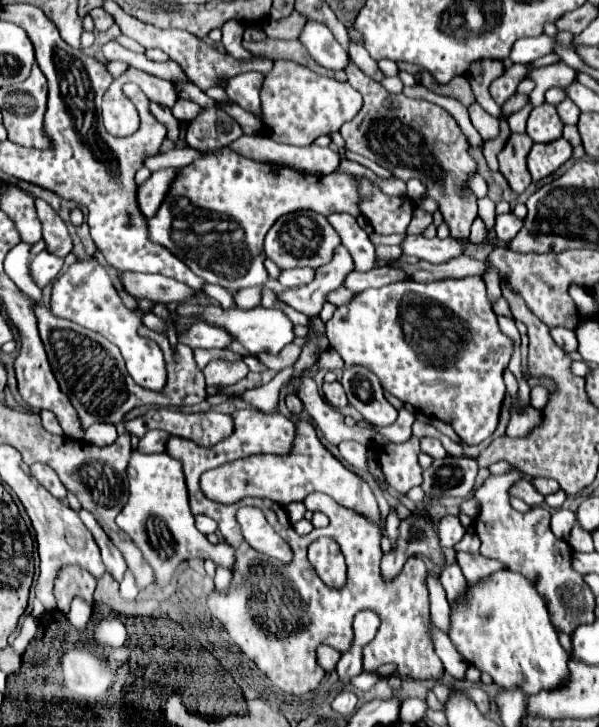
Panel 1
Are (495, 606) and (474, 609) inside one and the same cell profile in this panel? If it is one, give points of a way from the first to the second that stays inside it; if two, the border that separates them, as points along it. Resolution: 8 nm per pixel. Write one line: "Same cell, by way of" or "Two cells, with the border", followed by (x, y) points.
Same cell, by way of (474, 604)

